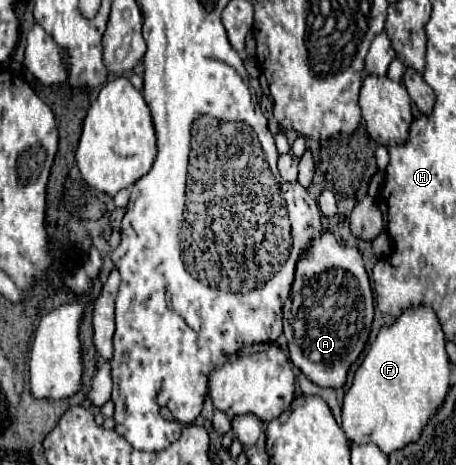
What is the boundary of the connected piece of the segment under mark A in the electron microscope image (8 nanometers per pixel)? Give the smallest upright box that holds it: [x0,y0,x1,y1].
[284,231,374,389]

